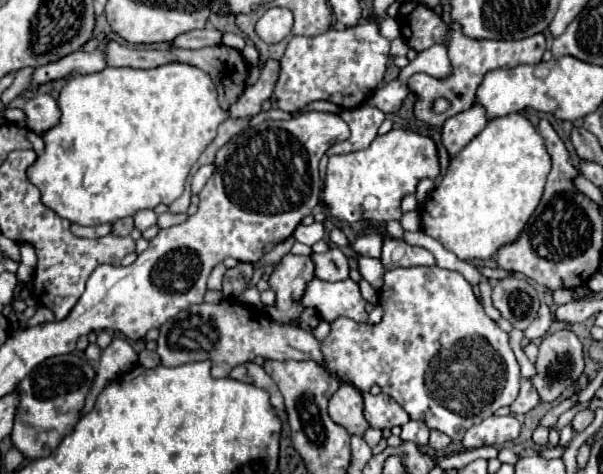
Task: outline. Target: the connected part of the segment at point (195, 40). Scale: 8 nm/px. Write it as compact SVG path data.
M214 27L188 31L188 33L184 33L172 41L174 47L182 47L182 49L200 49L200 47L220 45L220 43L222 43L222 31L218 31Z

